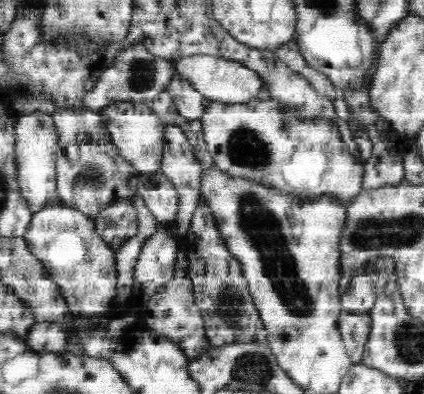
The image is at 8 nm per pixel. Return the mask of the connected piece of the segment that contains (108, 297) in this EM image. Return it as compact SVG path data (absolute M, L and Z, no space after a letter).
M59 201L52 202L33 213L24 238L30 253L42 261L46 272L59 286L70 314L90 317L114 311L116 280L119 278L116 270L116 251L112 250L108 242L96 233L95 220L88 217L87 213L80 212L79 209L64 205Z

